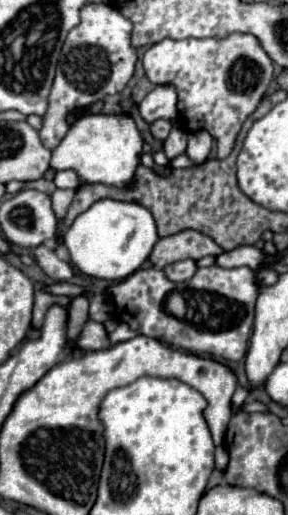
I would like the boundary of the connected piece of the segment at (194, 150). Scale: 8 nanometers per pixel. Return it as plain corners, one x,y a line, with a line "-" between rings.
205,130
195,132
195,134
191,134
191,136
189,136
187,152
185,152
185,154
187,154
193,162
201,164
201,162
205,162
205,160
207,160
207,156
209,156
211,142
213,142
213,138
211,138

